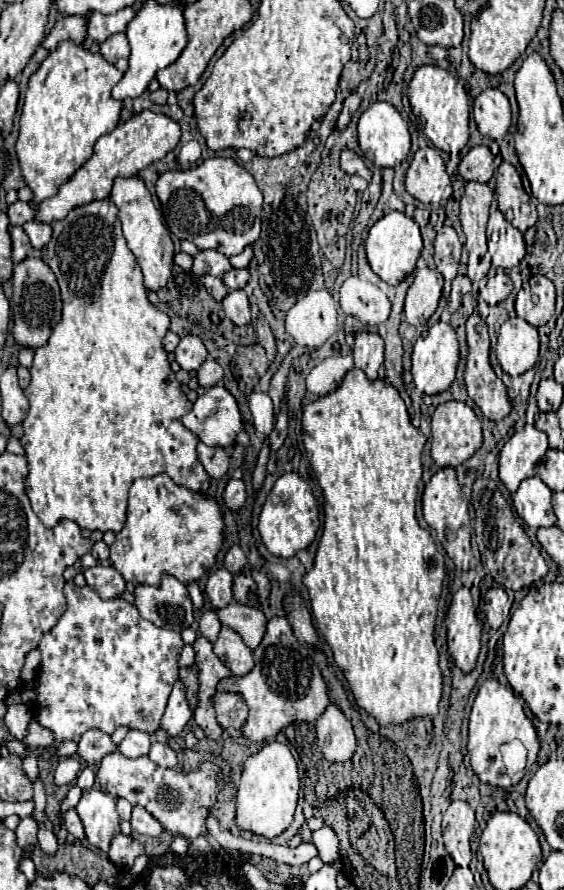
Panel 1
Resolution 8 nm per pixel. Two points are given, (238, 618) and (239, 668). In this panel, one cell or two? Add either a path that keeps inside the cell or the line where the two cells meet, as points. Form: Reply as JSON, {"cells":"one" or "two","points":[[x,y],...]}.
{"cells":"two","points":[[223,625],[229,626],[238,632],[244,644],[253,651]]}

